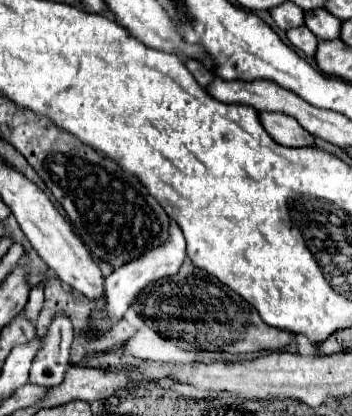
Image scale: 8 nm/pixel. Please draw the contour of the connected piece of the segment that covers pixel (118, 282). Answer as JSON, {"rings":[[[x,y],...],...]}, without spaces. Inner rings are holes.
{"rings":[[[171,223],[171,237],[165,245],[161,245],[159,249],[153,249],[149,253],[145,253],[143,257],[119,267],[119,269],[113,269],[113,273],[105,279],[105,303],[101,309],[95,309],[91,311],[91,317],[89,317],[89,329],[87,329],[87,337],[91,341],[99,339],[101,335],[105,335],[117,321],[121,321],[121,317],[125,315],[125,311],[133,305],[133,301],[137,299],[137,295],[149,285],[149,283],[155,283],[163,277],[171,277],[179,271],[179,267],[183,265],[185,261],[185,239],[183,239],[183,233],[181,229]]]}

